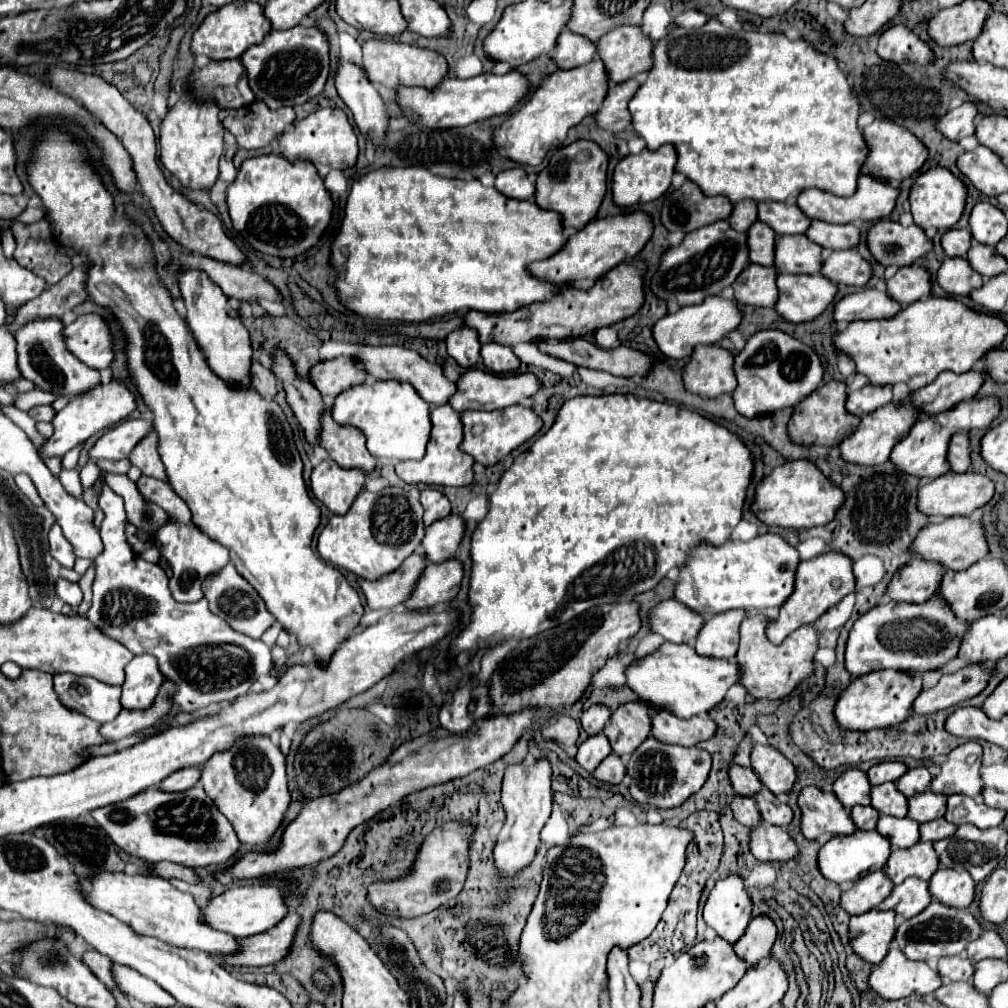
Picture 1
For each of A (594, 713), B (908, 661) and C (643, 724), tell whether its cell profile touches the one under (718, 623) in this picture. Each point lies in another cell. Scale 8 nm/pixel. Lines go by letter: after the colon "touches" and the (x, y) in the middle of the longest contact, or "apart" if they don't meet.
A: apart
B: apart
C: apart

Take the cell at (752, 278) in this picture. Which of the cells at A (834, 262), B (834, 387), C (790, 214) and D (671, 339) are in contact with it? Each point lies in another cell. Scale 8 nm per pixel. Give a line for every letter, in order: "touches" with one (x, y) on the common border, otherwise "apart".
A: apart
B: apart
C: apart
D: touches (737, 301)

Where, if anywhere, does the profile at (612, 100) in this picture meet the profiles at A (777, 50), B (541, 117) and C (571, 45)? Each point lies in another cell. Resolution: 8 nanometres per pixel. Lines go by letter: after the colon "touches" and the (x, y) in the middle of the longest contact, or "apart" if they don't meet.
A: touches (629, 109)
B: touches (604, 100)
C: apart

